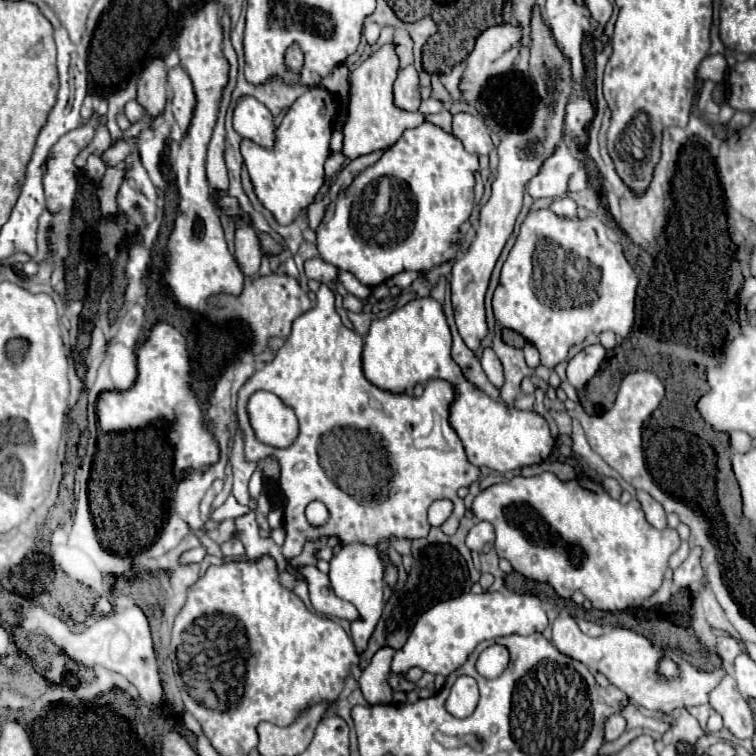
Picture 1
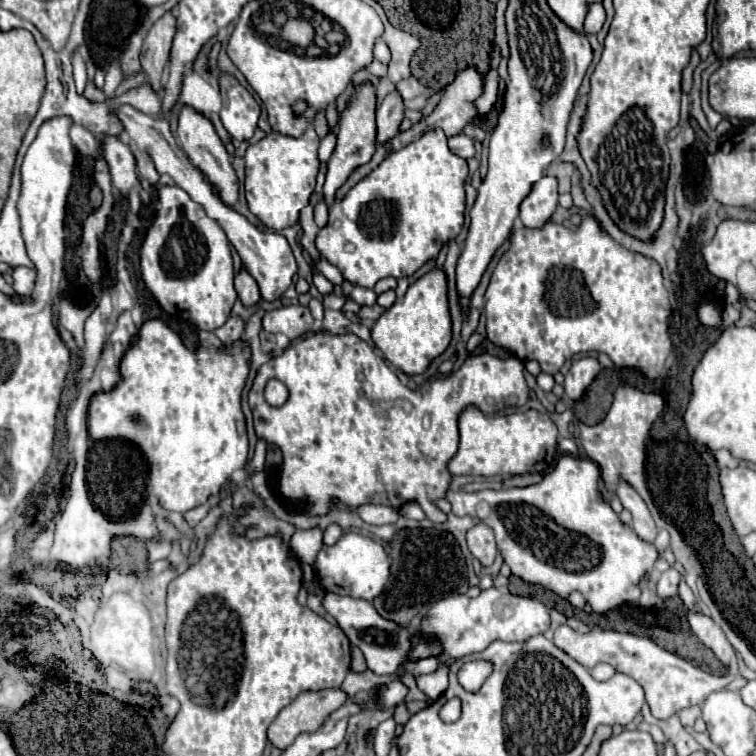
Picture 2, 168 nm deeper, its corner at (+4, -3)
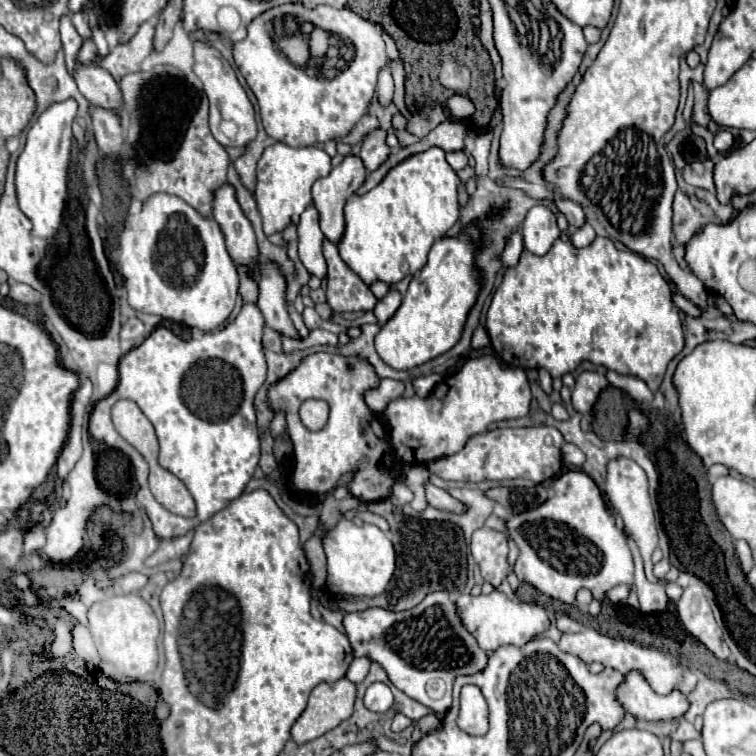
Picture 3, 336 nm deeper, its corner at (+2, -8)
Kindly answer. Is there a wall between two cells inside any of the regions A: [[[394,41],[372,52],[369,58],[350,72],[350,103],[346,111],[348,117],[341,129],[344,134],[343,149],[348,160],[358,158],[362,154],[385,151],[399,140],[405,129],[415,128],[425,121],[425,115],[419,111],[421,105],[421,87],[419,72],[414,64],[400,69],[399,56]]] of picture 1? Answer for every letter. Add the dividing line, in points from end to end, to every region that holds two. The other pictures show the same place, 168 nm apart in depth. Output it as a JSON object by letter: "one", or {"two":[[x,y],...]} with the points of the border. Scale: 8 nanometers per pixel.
{"A":{"two":[[399,68],[393,82],[393,101],[398,107],[403,109],[418,110]]}}

